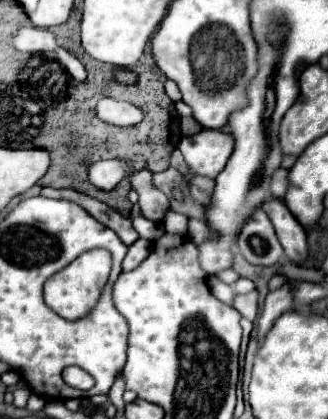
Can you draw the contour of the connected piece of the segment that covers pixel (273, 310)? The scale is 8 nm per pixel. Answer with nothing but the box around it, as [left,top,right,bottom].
[258,287,292,341]

